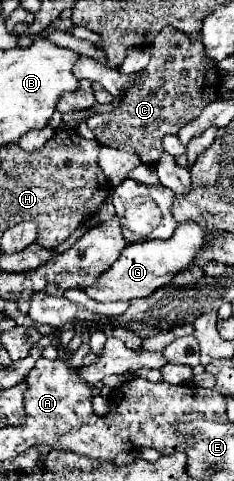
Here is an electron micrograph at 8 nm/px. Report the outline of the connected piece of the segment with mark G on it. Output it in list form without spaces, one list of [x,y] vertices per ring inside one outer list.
[[[184,221],[178,225],[174,235],[166,241],[140,241],[134,245],[126,245],[120,253],[120,257],[96,279],[94,285],[84,287],[88,297],[100,303],[110,303],[110,301],[130,301],[136,297],[148,297],[156,289],[168,285],[174,277],[176,271],[188,267],[196,253],[204,247],[204,237],[208,233],[194,225],[194,221]]]

